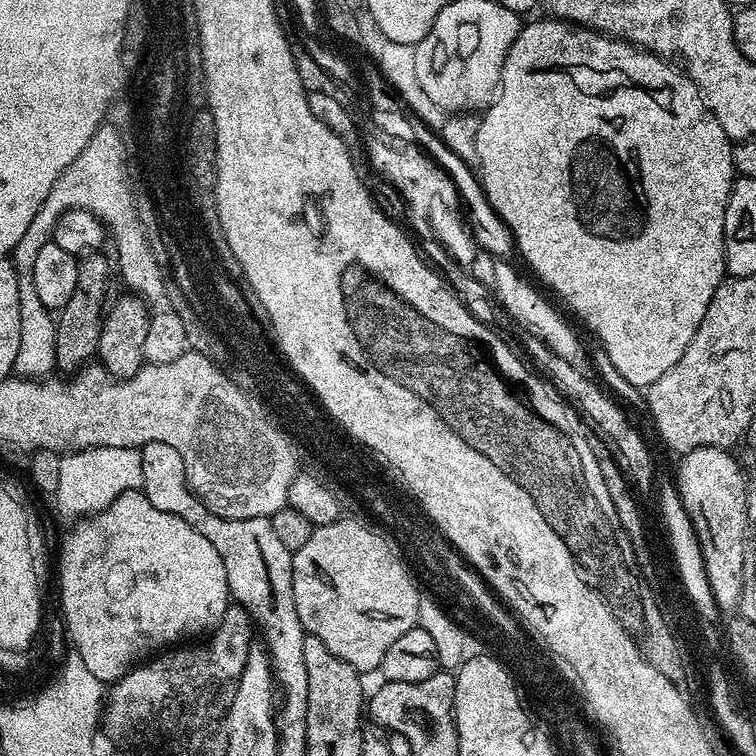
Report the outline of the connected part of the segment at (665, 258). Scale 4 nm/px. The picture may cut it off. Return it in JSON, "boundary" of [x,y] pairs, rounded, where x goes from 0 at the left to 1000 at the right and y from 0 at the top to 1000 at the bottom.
{"boundary":[[[734,24],[724,25],[709,26],[705,32],[694,30],[669,71],[669,82],[661,99],[660,120],[657,120],[656,131],[646,139],[639,149],[635,171],[632,172],[634,239],[639,243],[640,254],[646,259],[652,276],[667,291],[673,304],[677,306],[681,327],[685,329],[687,337],[693,337],[694,347],[778,427],[779,437],[794,448],[790,450],[792,459],[799,460],[817,493],[823,495],[824,500],[828,500],[829,505],[836,507],[839,512],[852,516],[856,515],[857,509],[870,505],[870,500],[876,500],[876,495],[881,495],[881,489],[886,489],[886,484],[892,484],[892,479],[897,479],[897,474],[902,474],[902,463],[907,463],[907,458],[913,458],[913,447],[918,447],[923,431],[929,431],[929,421],[934,421],[934,410],[939,405],[939,394],[944,394],[944,384],[950,384],[950,378],[960,368],[960,356],[958,353],[958,290],[960,288],[960,267],[966,262],[966,251],[971,237],[968,216],[971,190],[970,187],[964,185],[960,172],[955,172],[950,156],[944,156],[944,151],[938,146],[937,136],[933,135],[931,127],[923,119],[921,110],[911,101],[905,99],[898,90],[885,85],[881,79],[874,79],[872,74],[864,74],[832,58],[829,53],[817,53],[799,46],[798,42],[786,42],[782,37],[758,34],[755,30]]]}

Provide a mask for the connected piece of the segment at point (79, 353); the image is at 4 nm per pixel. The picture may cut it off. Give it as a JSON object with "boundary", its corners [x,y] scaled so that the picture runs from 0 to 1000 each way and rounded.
{"boundary":[[[118,336],[104,345],[103,378],[101,386],[95,390],[93,399],[85,407],[78,409],[74,425],[74,487],[81,493],[95,495],[112,485],[128,470],[132,459],[132,443],[138,431],[138,419],[140,417],[140,401],[138,402],[138,390],[143,386],[143,374],[151,370],[151,349],[147,343],[132,339],[138,336]]]}

